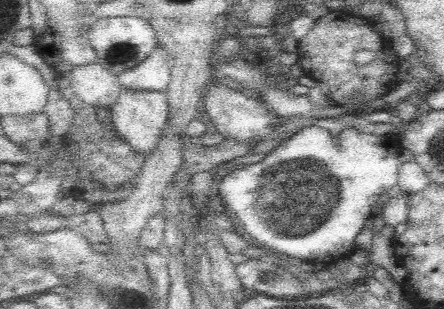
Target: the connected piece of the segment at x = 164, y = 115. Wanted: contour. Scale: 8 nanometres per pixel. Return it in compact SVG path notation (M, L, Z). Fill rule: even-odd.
M122 89L115 105L110 107L111 119L116 134L135 152L147 157L157 145L169 115L166 92L135 91Z

